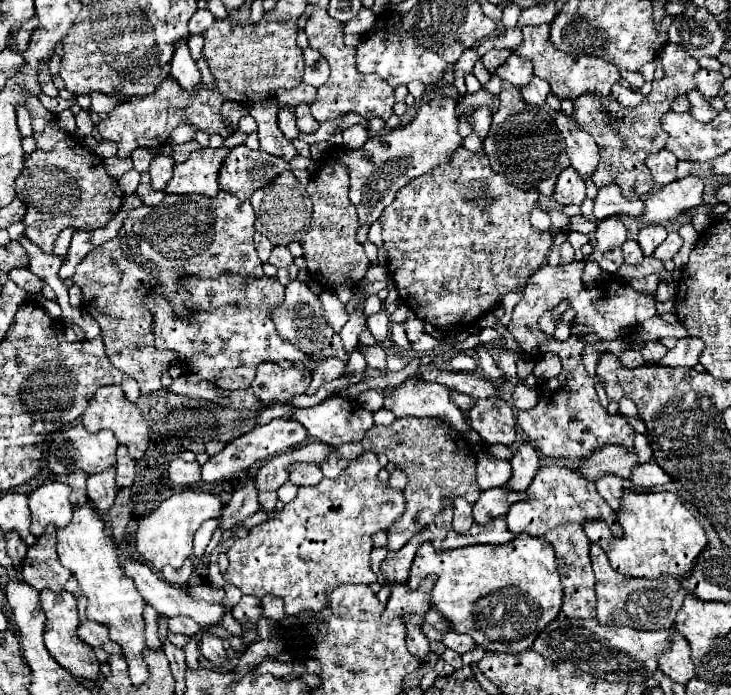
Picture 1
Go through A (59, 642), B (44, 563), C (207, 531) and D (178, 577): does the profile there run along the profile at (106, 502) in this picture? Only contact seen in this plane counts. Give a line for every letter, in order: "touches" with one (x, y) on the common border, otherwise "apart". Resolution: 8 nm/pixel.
A: apart
B: apart
C: apart
D: apart

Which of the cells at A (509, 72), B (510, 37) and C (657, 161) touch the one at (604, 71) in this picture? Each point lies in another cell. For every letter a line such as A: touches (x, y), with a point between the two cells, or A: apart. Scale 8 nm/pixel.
A: touches (525, 59)
B: touches (522, 39)
C: apart

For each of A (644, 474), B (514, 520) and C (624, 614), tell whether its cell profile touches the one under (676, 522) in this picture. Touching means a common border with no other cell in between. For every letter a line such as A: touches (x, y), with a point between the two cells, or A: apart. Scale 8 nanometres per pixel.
A: touches (650, 490)
B: touches (608, 524)
C: touches (629, 575)

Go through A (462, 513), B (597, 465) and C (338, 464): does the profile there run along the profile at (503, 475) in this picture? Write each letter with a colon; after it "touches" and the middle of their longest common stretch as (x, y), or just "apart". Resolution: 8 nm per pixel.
A: apart
B: apart
C: touches (475, 474)

